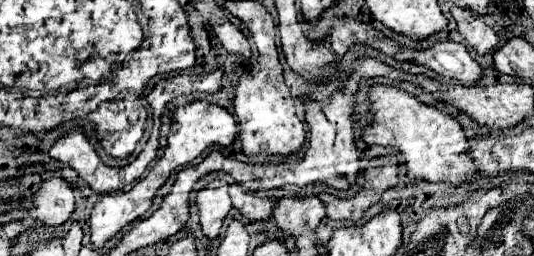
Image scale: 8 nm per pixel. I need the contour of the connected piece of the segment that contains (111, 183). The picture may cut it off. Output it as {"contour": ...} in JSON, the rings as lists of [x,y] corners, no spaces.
{"contour":[[[157,126],[153,128],[151,138],[147,140],[143,152],[141,152],[133,162],[129,162],[129,164],[125,164],[125,166],[121,166],[121,168],[111,168],[111,166],[103,164],[101,158],[99,158],[99,154],[97,154],[95,148],[89,144],[89,138],[85,136],[85,132],[83,132],[81,128],[71,130],[71,132],[67,132],[65,136],[61,136],[59,140],[55,140],[55,144],[53,144],[51,150],[49,150],[49,156],[55,158],[55,160],[59,160],[59,162],[63,162],[63,164],[69,164],[69,166],[71,166],[93,190],[97,190],[99,194],[103,194],[103,192],[115,192],[115,190],[123,190],[127,184],[131,184],[133,180],[137,180],[137,176],[141,176],[143,170],[147,168],[147,164],[155,158],[155,152],[157,152],[157,148],[159,148],[159,142],[157,142],[159,132],[157,132]]]}

